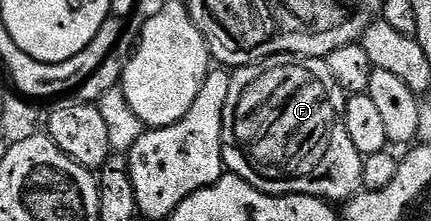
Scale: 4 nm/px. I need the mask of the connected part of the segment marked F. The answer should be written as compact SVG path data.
M300 57L295 61L261 61L251 63L249 67L237 67L231 72L230 97L226 97L224 110L224 128L222 129L222 153L224 154L225 168L231 174L237 175L254 189L267 195L313 195L315 199L325 201L347 201L360 194L364 182L362 181L362 165L364 156L354 149L354 141L350 141L350 133L346 133L346 105L348 95L334 81L334 73L330 73L327 62L320 57Z

